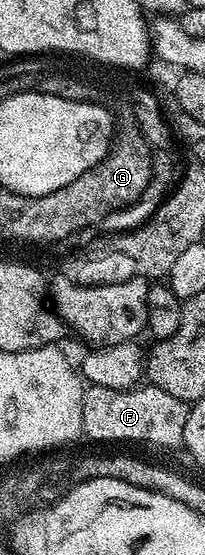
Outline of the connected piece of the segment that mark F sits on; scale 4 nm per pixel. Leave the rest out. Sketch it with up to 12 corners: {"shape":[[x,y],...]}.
{"shape":[[151,384],[89,385],[96,442],[179,447],[189,407]]}

